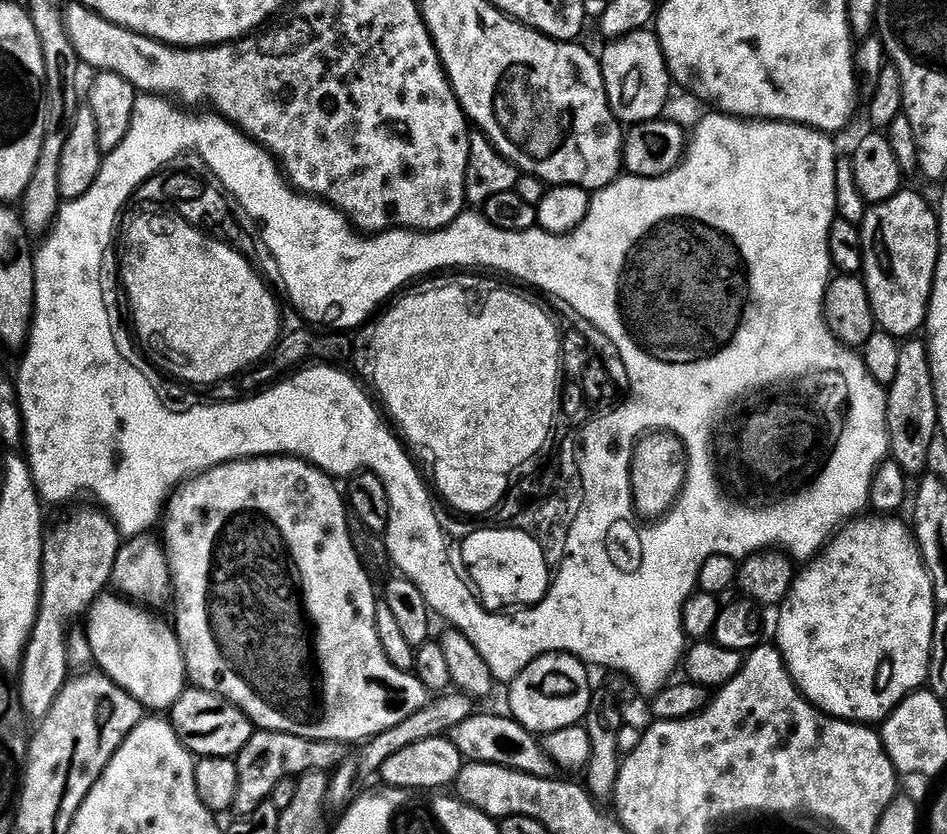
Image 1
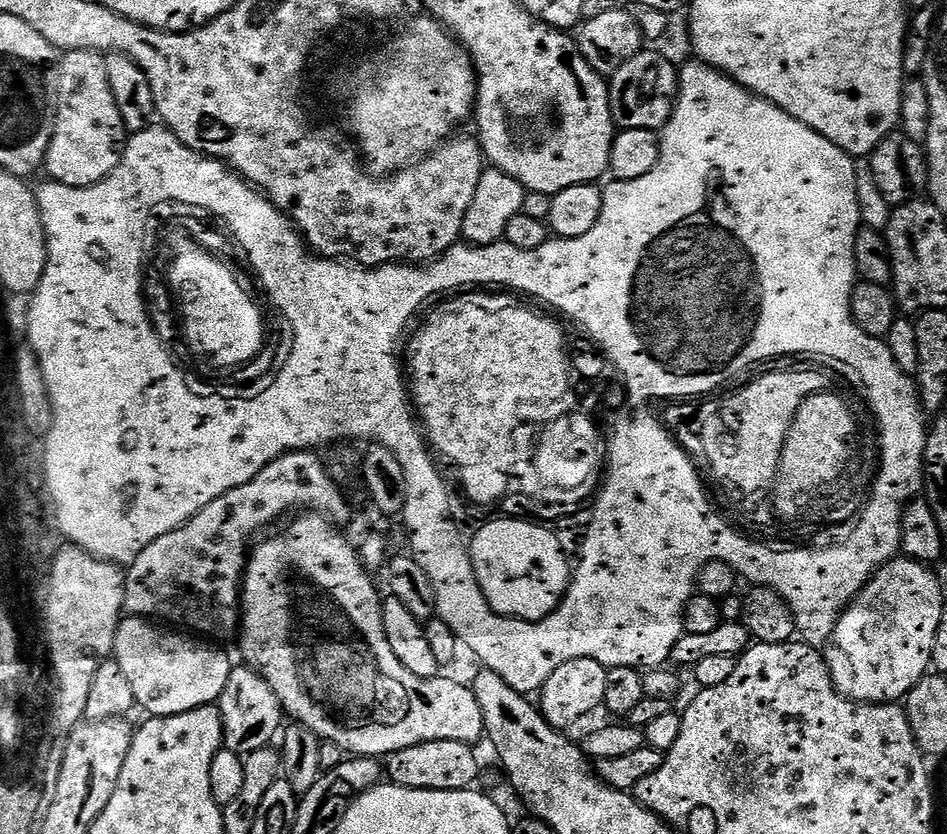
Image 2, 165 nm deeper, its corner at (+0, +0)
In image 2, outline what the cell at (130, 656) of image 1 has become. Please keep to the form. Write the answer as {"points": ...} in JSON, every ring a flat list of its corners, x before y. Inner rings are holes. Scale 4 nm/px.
{"points":[[125,615,116,628,116,641,112,647,114,659,122,674,126,674,126,682,130,682,130,690,134,690,136,704,144,707,148,711,147,715,152,718,186,714,207,704,215,705,220,697,229,691,231,684,228,683,232,680,231,658,222,649,211,648,208,645,211,643,195,635,183,636,180,632,167,632,164,628,167,627,151,619,130,615]]}

